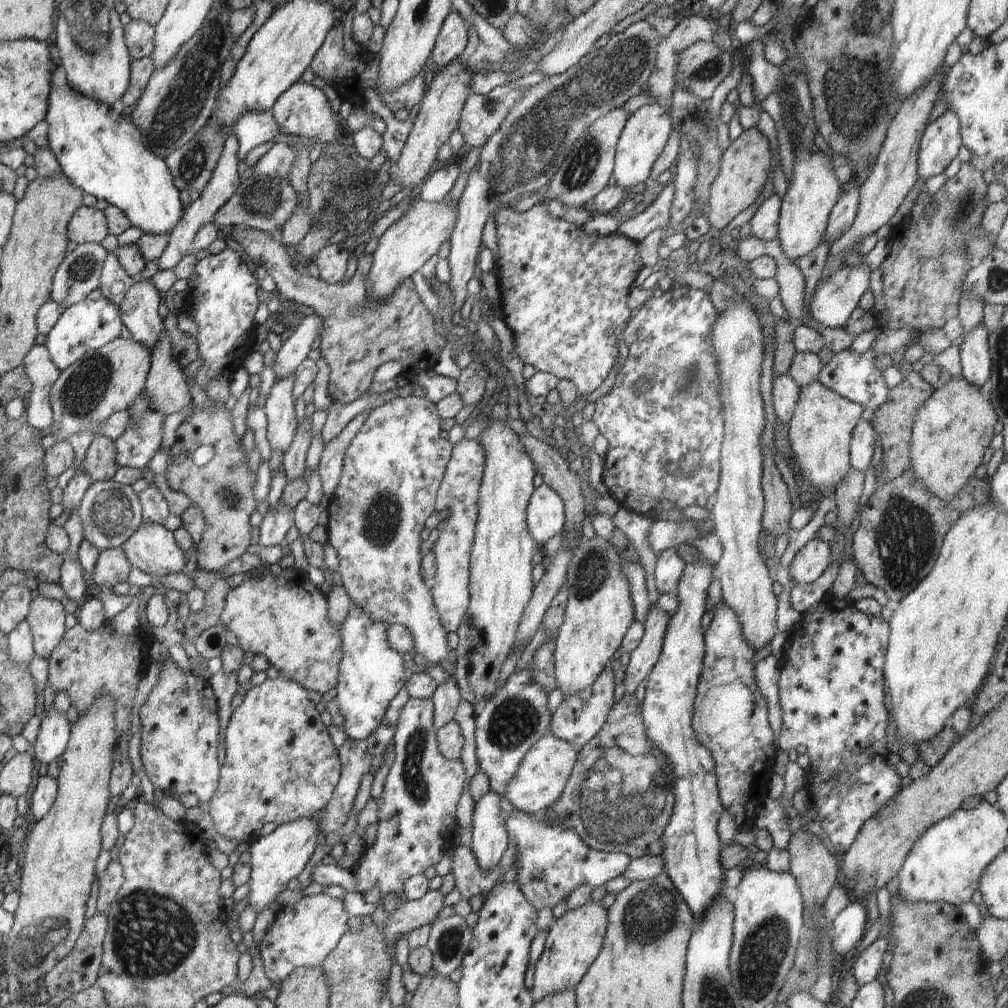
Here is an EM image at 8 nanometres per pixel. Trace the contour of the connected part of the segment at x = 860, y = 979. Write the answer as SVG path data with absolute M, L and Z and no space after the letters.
M878 937L857 957L851 972L860 987L877 978L878 971L882 968L882 956L884 956L887 946L888 941L884 937Z

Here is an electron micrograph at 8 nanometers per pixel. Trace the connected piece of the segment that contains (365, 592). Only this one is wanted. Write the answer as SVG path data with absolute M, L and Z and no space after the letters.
M413 394L409 397L398 397L392 399L380 407L376 407L368 415L364 426L360 429L360 432L356 434L354 440L350 443L350 446L346 449L345 455L343 456L343 467L342 474L333 492L333 496L330 502L331 509L329 512L334 510L334 517L329 520L326 525L327 529L327 542L332 544L332 548L336 550L338 557L339 569L337 570L337 579L344 585L348 596L352 599L352 602L357 607L363 608L369 617L372 617L375 621L381 623L388 623L393 625L394 623L402 623L408 628L409 633L414 639L416 645L416 652L420 652L422 656L425 656L428 662L434 662L434 664L440 665L448 658L450 649L446 643L447 632L442 626L441 618L438 616L436 605L434 604L430 586L425 583L421 573L421 560L423 559L420 553L420 544L422 542L420 538L420 532L425 527L426 520L430 518L430 514L435 511L435 500L437 499L437 492L444 478L446 465L451 457L453 444L448 440L442 438L440 422L441 416L437 411L437 404L429 401L428 398L415 397Z

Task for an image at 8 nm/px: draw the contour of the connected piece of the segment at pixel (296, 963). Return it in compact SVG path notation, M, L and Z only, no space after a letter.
M326 893L308 895L295 903L285 903L277 910L272 926L259 944L266 976L278 987L295 968L321 966L344 933L350 930L349 918L344 910L344 900Z

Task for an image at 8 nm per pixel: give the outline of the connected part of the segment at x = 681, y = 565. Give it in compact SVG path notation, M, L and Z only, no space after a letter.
M673 548L663 550L656 556L655 582L658 592L676 595L680 577L685 569L685 562Z

